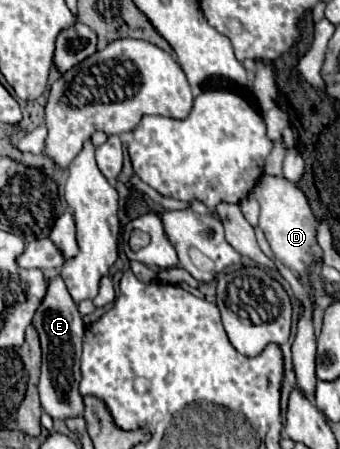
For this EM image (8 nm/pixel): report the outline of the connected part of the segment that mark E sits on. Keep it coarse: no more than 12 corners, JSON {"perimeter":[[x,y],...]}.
{"perimeter":[[61,275],[33,325],[41,339],[41,407],[83,415],[83,319]]}

